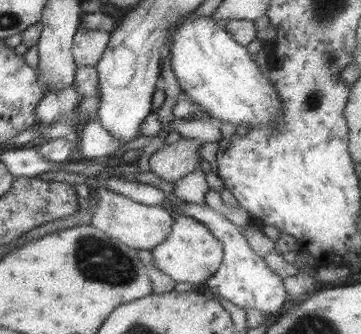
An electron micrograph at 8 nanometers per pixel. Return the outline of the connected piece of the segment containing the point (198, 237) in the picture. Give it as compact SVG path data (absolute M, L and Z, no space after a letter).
M183 214L174 219L167 237L151 252L153 266L157 270L173 279L175 283L190 283L195 288L199 288L200 282L215 274L222 261L221 244L205 225Z

